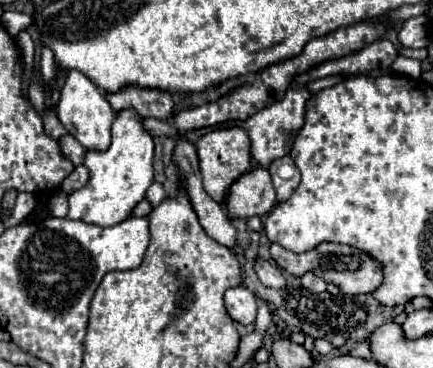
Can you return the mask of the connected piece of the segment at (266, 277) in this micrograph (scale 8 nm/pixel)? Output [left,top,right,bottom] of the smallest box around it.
[254,258,286,288]

